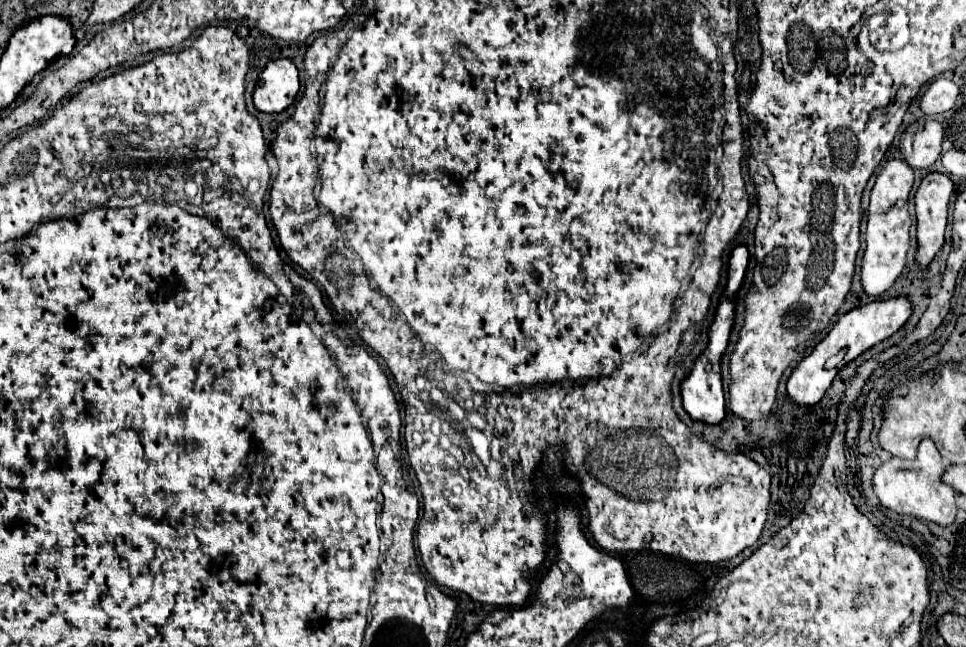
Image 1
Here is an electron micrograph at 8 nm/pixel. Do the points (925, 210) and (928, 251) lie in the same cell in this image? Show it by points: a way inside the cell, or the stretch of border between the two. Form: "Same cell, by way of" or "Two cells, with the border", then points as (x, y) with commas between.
Same cell, by way of (923, 231)

